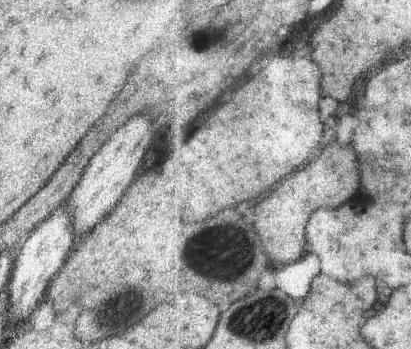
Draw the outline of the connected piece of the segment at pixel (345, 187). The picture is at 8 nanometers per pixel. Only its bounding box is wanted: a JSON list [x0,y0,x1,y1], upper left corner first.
[256,146,360,264]

